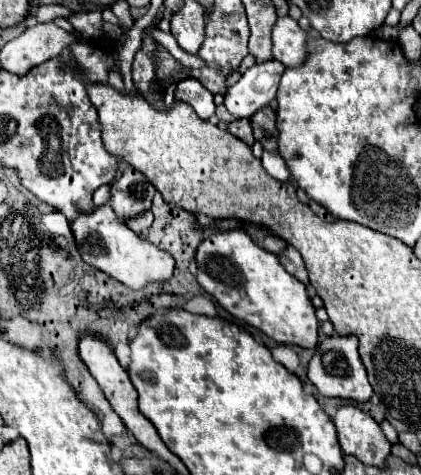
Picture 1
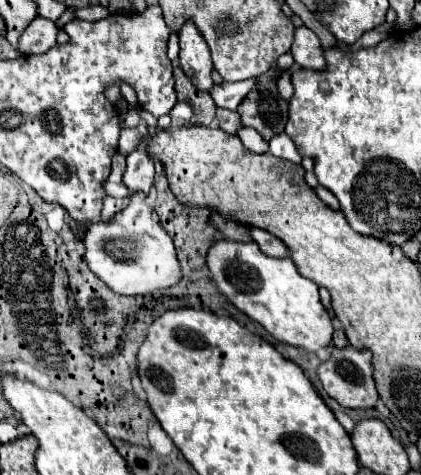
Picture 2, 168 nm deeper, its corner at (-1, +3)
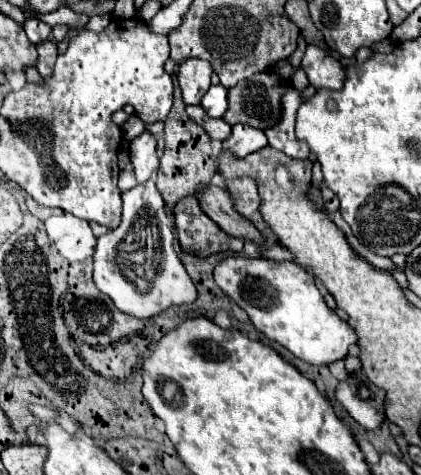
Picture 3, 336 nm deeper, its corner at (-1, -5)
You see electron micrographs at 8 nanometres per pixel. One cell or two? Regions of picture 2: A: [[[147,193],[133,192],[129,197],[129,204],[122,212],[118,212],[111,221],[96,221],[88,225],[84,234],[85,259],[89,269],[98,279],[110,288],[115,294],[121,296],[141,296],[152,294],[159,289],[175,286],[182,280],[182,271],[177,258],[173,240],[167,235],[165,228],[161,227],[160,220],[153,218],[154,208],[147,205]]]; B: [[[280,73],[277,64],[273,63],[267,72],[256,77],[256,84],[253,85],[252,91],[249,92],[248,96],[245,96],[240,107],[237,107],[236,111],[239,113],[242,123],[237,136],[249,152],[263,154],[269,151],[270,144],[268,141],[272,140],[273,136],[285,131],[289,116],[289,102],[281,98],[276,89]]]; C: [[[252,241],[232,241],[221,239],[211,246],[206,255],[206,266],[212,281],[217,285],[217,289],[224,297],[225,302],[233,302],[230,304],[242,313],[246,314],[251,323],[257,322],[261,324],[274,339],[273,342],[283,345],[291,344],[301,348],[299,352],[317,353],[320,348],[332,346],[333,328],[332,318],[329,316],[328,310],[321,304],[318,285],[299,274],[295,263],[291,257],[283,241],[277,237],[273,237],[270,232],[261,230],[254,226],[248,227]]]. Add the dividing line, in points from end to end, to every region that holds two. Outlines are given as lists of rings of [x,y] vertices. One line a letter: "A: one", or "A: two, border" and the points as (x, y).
A: one
B: two, border (242, 126), (252, 127), (267, 141)
C: two, border (252, 241), (271, 257), (289, 257)

